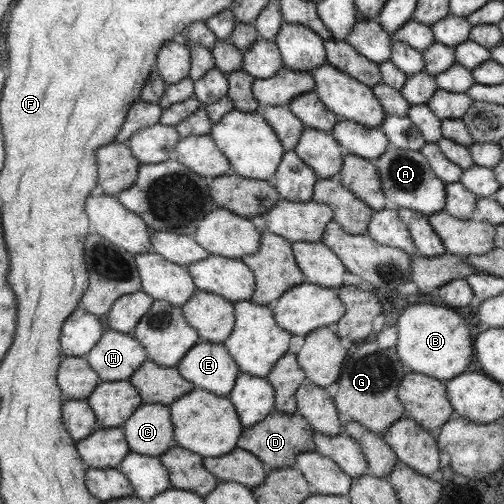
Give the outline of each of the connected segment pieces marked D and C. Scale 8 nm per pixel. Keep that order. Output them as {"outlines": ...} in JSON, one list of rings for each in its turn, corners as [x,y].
{"outlines":[[[[271,412],[251,428],[243,428],[237,448],[251,452],[262,463],[281,468],[293,466],[296,456],[305,451],[315,451],[313,429],[301,415],[295,413]]],[[[142,402],[121,427],[129,450],[140,455],[158,457],[176,444],[165,404]]]]}

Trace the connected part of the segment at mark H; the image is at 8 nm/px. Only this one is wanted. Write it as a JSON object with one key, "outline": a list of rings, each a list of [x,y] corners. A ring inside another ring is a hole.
{"outline":[[[107,328],[85,360],[102,381],[127,381],[129,376],[147,359],[143,346],[133,335]]]}

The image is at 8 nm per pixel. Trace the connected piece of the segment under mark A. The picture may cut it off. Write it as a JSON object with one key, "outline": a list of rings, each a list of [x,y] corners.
{"outline":[[[388,146],[373,163],[385,197],[385,209],[396,210],[403,207],[424,215],[443,211],[446,183],[433,175],[430,164],[421,152]]]}

